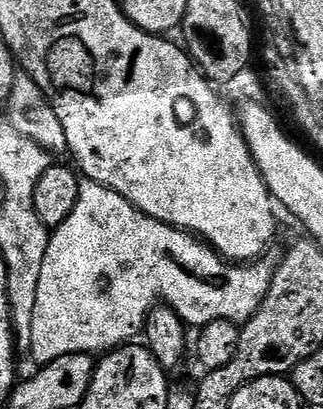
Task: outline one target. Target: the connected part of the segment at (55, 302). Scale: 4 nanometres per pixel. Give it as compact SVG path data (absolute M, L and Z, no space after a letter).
M86 179L82 181L80 195L76 207L72 207L72 215L60 223L60 227L53 230L48 243L48 255L44 255L44 267L40 270L40 287L36 291L36 312L32 315L32 343L28 353L38 360L39 366L46 365L52 359L60 359L60 355L69 353L89 353L91 355L102 355L107 351L113 351L127 343L133 342L134 337L143 332L146 327L146 317L151 309L155 308L159 302L163 301L171 309L180 315L180 319L186 322L187 326L204 327L213 321L232 321L235 323L245 323L256 315L256 311L264 303L264 299L270 291L270 284L274 282L275 270L270 267L266 259L259 260L257 263L231 263L210 248L205 241L199 239L195 234L186 232L185 229L177 229L171 225L165 225L163 221L152 219L144 215L124 195L104 187L100 183Z

